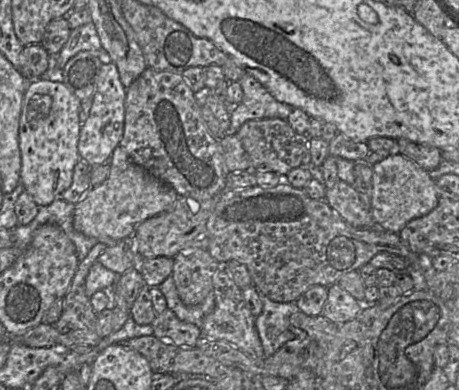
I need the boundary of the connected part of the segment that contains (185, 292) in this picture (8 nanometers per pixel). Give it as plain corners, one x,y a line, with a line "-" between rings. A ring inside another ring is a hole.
206,249
179,252
173,261
171,276
182,302
186,306
202,303
213,290
214,276
222,264

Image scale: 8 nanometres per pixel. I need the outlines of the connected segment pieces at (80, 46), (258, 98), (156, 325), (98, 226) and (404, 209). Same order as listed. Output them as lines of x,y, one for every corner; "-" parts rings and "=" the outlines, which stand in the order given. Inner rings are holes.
91,21
75,28
60,53
52,58
52,66
40,79
62,81
61,70
68,61
80,51
97,51
102,49
101,40
94,23
=
246,73
238,80
243,98
230,113
230,132
236,132
249,120
287,119
293,107
277,101
253,76
=
168,308
156,314
151,325
153,335
165,344
174,344
181,347
196,347
197,341
201,337
201,329
198,326
180,320
=
119,145
110,158
110,173
99,186
91,187
83,198
75,204
73,227
88,237
96,238
107,246
134,234
137,227
147,219
160,213
170,211
180,197
173,187
153,177
142,167
136,165
=
401,153
372,165
371,213
374,223
389,232
399,233
412,219
423,217
434,210
441,193
430,173

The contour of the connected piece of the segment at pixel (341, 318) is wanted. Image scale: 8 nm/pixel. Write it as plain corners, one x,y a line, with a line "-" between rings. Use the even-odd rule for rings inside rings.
335,283
328,287
322,315
334,323
344,323
356,318
362,308
363,303

